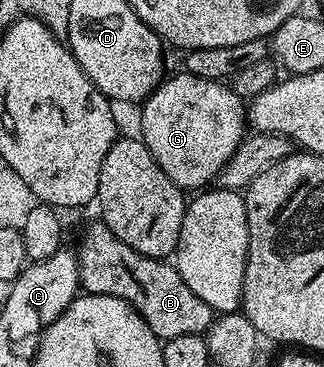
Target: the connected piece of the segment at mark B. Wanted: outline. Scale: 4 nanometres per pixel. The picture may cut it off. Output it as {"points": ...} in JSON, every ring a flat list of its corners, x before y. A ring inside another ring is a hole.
{"points":[[100,219,86,229,82,246,77,246,78,280,86,293,108,295,131,305,148,323,148,327,159,339,176,335,205,334,216,316,212,307,204,303,180,279,177,268,161,257,140,255,128,243,124,243]]}

